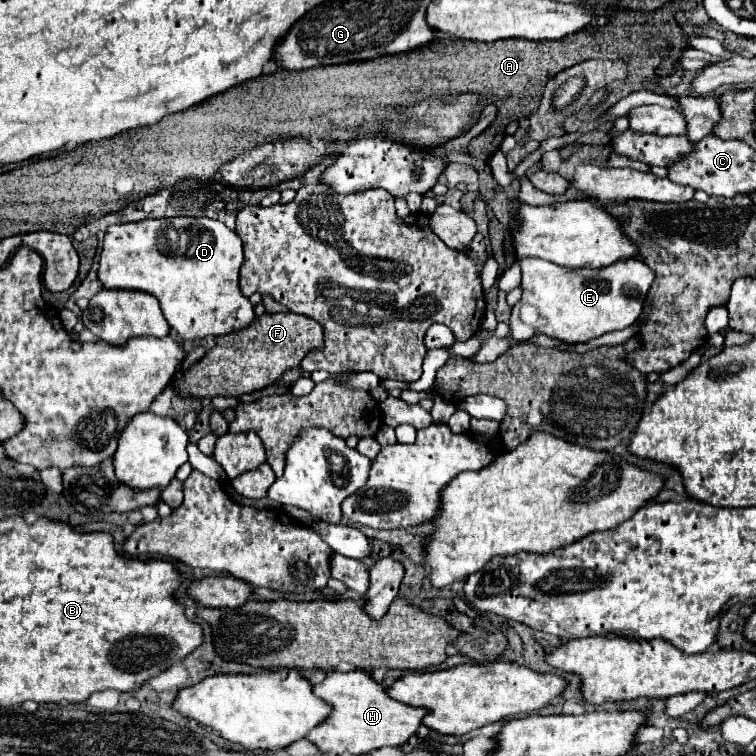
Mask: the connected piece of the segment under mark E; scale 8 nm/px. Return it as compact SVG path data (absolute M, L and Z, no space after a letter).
M536 257L518 261L522 269L522 299L512 309L510 333L506 339L522 343L536 333L546 333L566 343L588 343L604 333L620 331L640 319L654 271L638 259L602 269L572 271Z

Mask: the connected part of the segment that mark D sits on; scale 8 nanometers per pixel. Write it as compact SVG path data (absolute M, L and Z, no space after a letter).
M208 217L146 219L108 227L98 267L98 279L106 289L134 289L156 295L170 327L176 329L184 341L194 341L210 335L228 335L248 327L254 321L254 307L248 297L242 295L238 285L242 263L242 241L222 221L212 221Z

